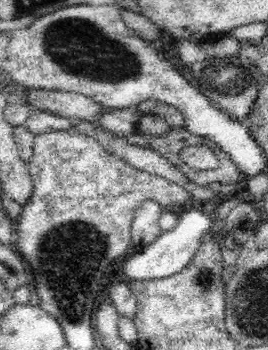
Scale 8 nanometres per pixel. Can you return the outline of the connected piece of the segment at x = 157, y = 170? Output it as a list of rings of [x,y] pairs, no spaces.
[[[72,118],[72,122],[74,122],[74,130],[82,132],[84,136],[94,138],[98,144],[102,144],[106,148],[108,154],[122,158],[124,162],[130,162],[136,170],[142,170],[142,172],[148,172],[154,176],[162,176],[168,182],[174,182],[176,186],[186,188],[194,200],[212,200],[216,196],[216,192],[212,192],[208,186],[192,184],[192,180],[188,180],[188,176],[182,170],[178,170],[178,166],[172,166],[156,150],[130,144],[126,134],[110,134],[100,126],[100,122],[92,124],[92,122],[74,120],[74,118]]]

